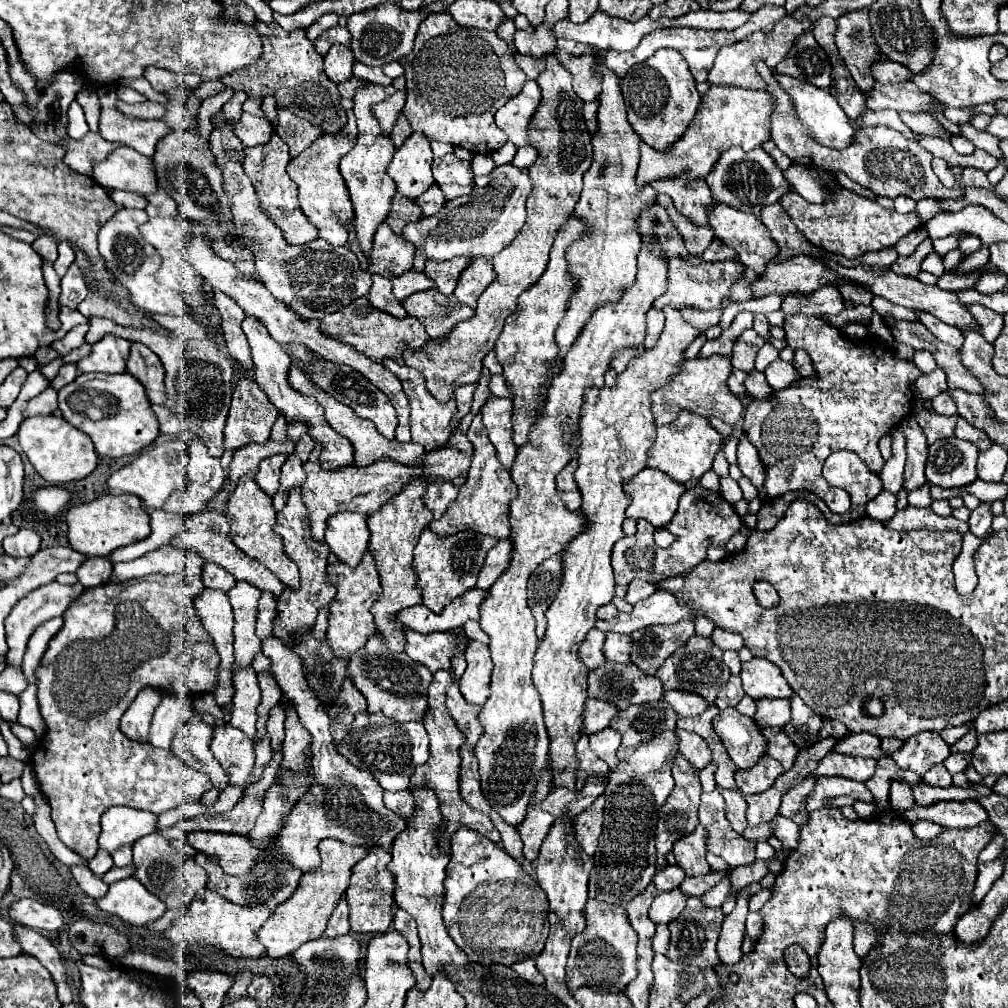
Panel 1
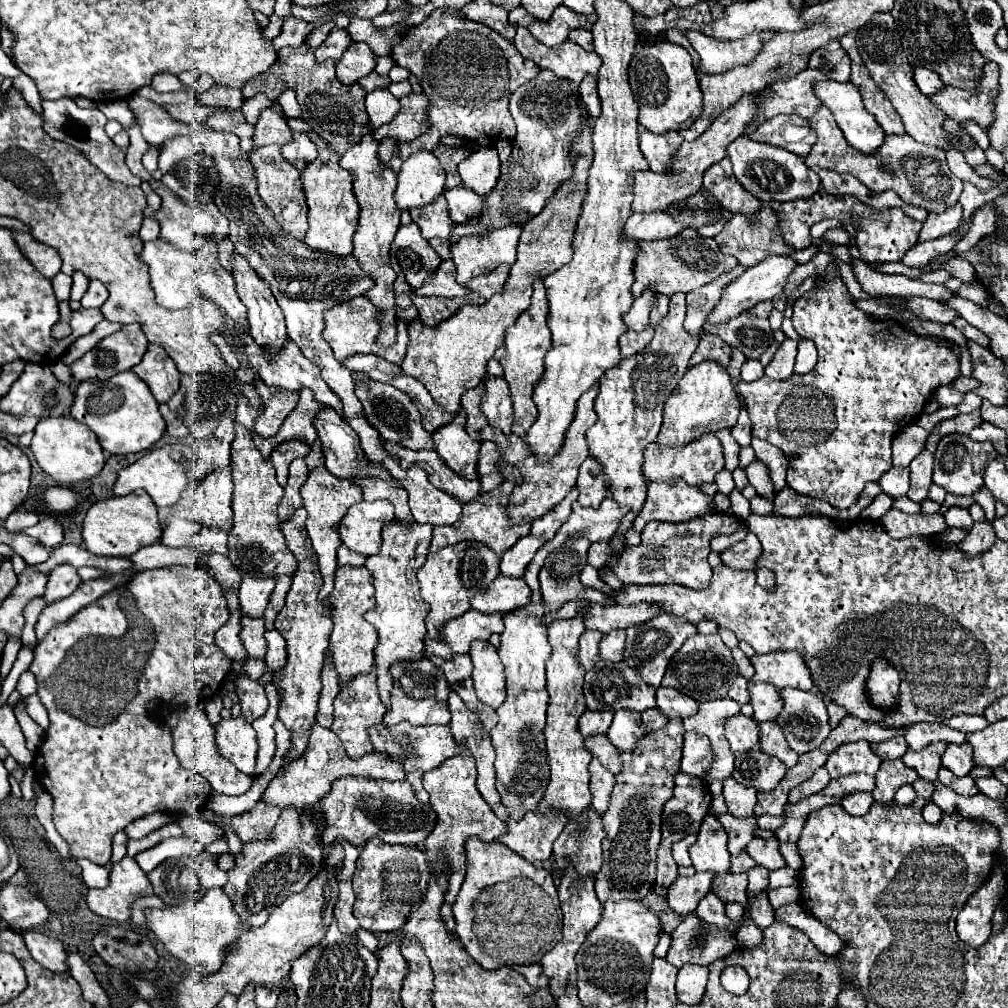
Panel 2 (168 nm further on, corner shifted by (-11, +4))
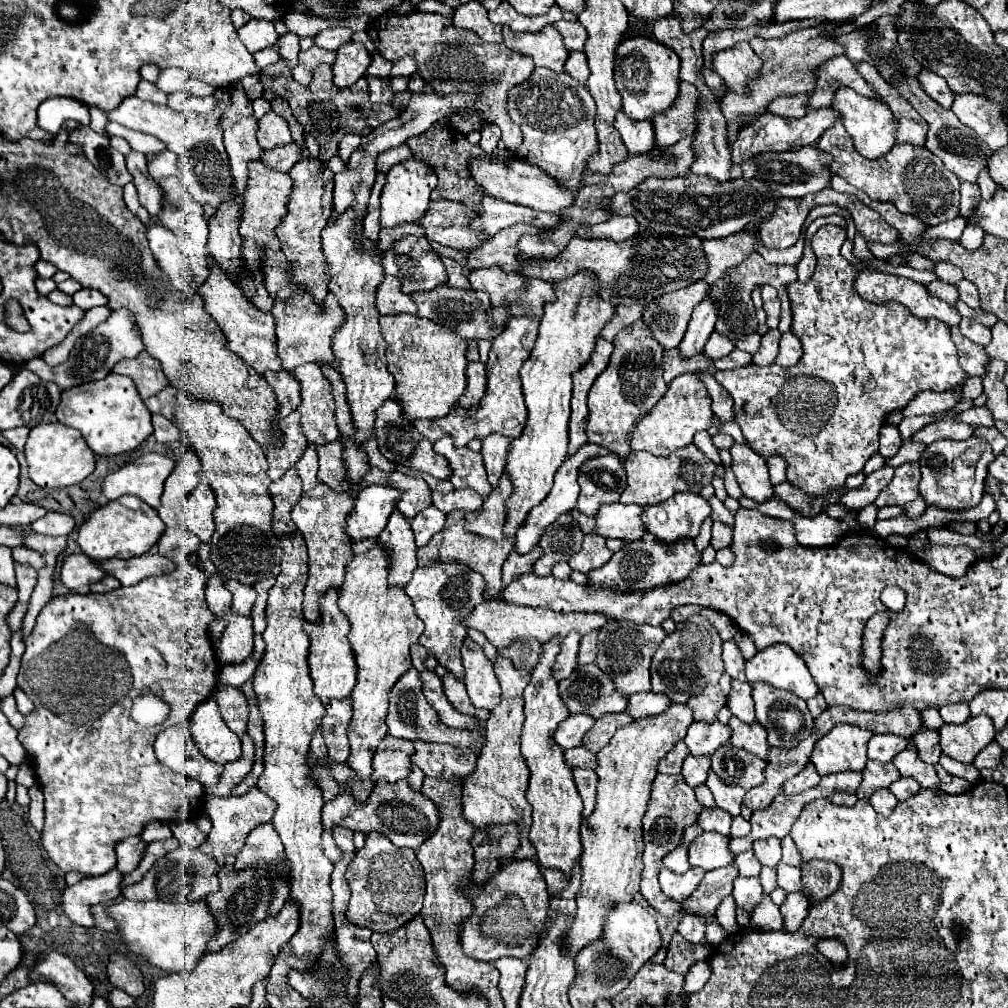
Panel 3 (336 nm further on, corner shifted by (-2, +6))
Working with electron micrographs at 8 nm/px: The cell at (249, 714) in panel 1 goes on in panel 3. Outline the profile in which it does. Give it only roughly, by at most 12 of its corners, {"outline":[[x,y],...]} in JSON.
{"outline":[[218,684],[214,700],[226,726],[242,736],[248,704],[238,688]]}

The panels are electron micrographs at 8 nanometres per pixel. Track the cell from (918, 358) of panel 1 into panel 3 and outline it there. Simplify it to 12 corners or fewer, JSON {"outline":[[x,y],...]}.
{"outline":[[952,328],[960,366],[968,376],[980,376],[990,362],[984,348],[962,338]]}

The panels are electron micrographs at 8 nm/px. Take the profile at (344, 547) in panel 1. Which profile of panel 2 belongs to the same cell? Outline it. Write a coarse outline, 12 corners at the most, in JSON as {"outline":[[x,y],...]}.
{"outline":[[385,500],[359,502],[339,524],[343,544],[377,554],[393,520]]}

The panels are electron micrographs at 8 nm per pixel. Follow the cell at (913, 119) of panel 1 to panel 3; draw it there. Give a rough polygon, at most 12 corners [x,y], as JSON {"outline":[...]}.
{"outline":[[986,172],[978,178],[982,198],[992,198],[996,190],[994,180]]}

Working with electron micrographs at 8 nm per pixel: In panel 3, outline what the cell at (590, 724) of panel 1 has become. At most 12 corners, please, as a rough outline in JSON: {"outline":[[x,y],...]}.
{"outline":[[570,714],[554,742],[562,750],[580,746],[594,724],[588,714]]}

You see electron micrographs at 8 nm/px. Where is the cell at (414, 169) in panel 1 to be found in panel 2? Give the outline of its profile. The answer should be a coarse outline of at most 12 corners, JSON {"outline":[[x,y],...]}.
{"outline":[[429,150],[401,166],[399,210],[423,208],[445,188],[445,170]]}

